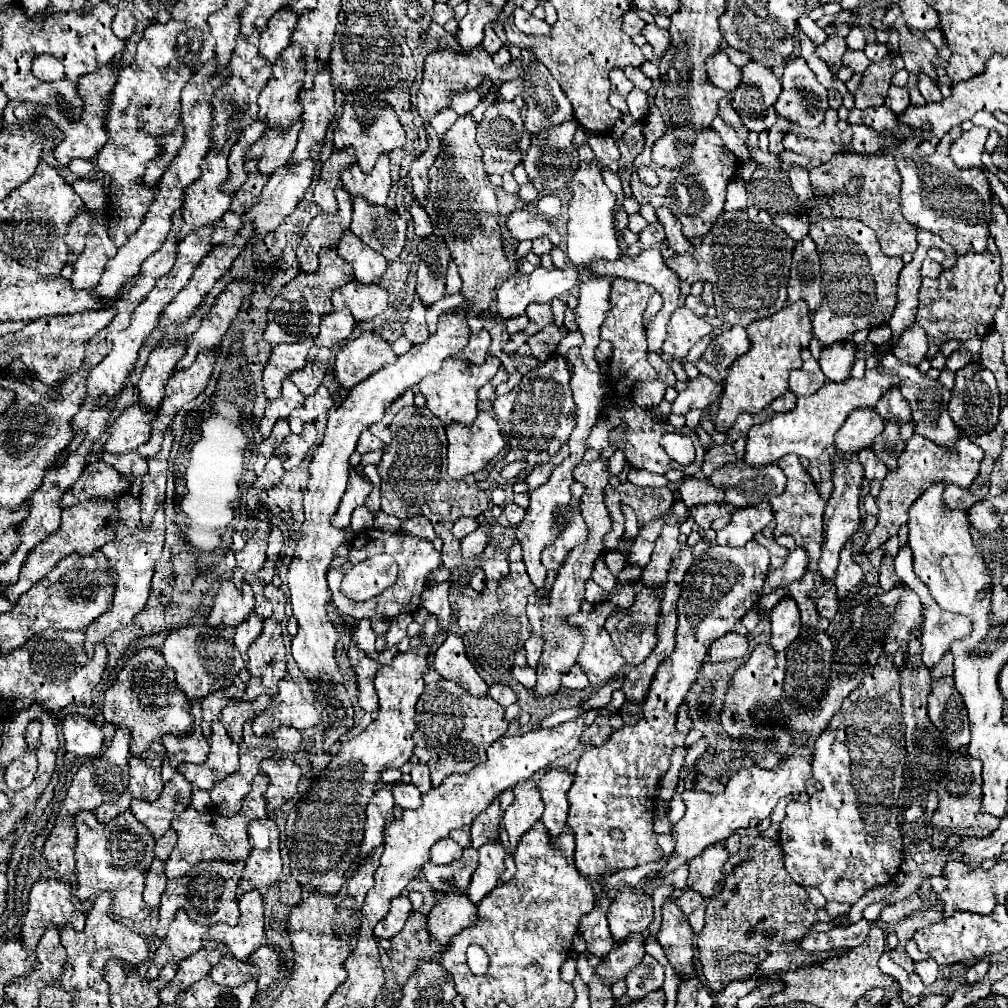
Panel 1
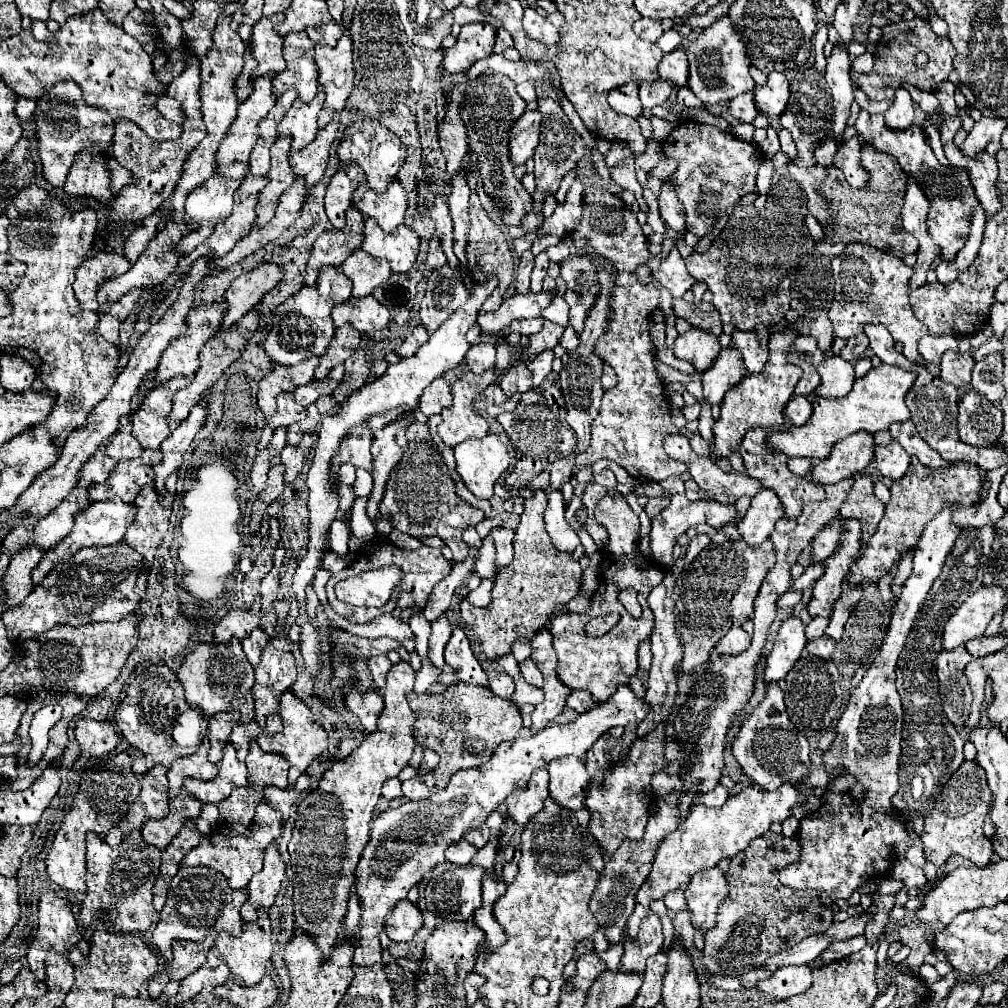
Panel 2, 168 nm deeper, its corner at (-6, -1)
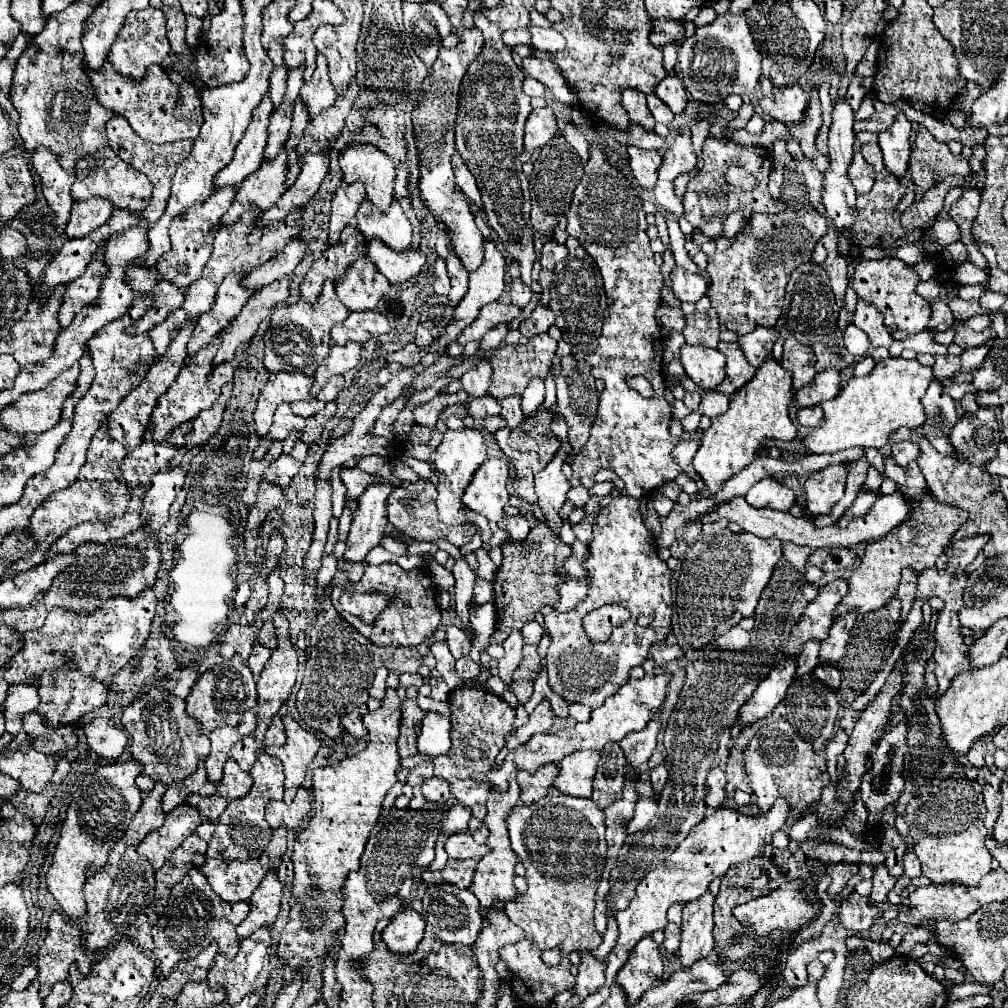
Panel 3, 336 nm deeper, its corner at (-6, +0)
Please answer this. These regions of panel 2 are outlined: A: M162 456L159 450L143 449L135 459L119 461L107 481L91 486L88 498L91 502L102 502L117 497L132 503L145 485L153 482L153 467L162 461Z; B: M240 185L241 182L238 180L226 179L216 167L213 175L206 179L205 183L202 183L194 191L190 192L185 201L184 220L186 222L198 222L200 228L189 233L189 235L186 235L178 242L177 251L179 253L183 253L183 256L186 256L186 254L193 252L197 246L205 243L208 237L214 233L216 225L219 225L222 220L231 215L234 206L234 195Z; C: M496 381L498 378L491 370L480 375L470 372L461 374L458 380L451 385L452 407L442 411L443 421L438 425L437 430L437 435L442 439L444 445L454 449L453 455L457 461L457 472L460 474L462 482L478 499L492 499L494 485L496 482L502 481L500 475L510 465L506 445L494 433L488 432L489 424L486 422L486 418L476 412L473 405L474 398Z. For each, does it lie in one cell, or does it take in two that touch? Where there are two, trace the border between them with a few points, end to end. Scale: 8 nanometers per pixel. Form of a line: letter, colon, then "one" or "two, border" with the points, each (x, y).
A: one
B: one
C: two, border (488, 433), (481, 438), (468, 438), (454, 449)

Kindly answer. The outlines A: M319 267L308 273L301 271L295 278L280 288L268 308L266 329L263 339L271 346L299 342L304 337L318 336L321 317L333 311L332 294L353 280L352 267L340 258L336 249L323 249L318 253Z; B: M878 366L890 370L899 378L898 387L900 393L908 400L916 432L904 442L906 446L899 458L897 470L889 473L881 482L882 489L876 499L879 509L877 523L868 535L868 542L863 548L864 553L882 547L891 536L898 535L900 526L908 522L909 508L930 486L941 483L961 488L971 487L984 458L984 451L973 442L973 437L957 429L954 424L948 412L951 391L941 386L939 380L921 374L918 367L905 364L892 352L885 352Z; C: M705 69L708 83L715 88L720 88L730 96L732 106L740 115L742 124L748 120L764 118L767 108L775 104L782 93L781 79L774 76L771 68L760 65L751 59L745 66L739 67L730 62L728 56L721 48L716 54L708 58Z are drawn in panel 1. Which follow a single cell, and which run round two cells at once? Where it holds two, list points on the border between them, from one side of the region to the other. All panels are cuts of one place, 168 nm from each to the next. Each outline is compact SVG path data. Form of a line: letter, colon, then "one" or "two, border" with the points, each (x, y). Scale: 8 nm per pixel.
A: one
B: two, border (959, 430), (959, 435), (950, 446), (938, 445), (920, 433), (915, 432)
C: two, border (741, 67), (739, 70), (740, 81), (728, 94)

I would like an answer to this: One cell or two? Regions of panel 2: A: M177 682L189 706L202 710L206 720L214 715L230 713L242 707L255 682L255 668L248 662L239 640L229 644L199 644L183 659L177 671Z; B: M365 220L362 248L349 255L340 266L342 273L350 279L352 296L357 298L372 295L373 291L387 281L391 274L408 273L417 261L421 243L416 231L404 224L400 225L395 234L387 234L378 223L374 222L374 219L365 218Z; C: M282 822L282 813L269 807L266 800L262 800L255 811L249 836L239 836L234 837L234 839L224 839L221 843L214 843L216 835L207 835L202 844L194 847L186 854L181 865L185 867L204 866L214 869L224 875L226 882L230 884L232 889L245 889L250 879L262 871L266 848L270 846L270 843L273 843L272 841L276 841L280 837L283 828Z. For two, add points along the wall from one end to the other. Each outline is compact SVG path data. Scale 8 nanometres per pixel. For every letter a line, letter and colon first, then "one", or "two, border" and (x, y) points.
A: one
B: two, border (362, 248), (368, 254), (384, 258), (389, 263), (391, 273)
C: one

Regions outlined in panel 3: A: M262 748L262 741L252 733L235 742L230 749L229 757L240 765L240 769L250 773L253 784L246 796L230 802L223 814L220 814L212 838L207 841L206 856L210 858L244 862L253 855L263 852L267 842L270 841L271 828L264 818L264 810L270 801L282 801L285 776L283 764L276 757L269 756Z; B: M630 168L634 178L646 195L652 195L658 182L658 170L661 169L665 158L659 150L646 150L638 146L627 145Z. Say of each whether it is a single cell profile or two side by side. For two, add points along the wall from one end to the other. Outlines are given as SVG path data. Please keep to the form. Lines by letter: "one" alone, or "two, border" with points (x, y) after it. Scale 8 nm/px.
A: two, border (261, 749), (256, 752), (255, 760), (250, 766), (250, 772)
B: one

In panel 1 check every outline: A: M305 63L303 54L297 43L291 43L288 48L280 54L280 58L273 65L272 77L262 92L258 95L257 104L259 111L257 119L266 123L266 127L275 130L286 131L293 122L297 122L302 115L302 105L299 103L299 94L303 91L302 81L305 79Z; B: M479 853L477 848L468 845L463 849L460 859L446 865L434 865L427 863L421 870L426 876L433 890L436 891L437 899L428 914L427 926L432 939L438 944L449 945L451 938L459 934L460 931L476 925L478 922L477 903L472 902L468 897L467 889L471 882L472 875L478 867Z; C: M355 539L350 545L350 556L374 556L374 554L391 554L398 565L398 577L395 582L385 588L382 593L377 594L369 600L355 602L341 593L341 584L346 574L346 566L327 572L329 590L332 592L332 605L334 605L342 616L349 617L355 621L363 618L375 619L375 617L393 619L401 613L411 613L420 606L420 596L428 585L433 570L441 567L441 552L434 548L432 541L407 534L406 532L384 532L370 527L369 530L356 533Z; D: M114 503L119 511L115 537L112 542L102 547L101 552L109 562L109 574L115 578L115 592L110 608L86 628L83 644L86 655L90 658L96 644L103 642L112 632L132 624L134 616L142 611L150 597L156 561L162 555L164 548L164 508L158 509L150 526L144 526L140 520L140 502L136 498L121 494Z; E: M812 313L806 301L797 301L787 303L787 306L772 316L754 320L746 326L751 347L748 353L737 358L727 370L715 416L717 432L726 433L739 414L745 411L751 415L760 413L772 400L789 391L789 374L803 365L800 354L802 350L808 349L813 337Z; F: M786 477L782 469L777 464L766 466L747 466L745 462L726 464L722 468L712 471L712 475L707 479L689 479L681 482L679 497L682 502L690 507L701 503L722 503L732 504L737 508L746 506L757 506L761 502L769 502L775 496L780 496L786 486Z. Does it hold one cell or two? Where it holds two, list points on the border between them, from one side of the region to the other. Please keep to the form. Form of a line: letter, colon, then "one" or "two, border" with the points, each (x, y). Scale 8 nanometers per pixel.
A: one
B: two, border (466, 893), (458, 891), (453, 887), (449, 891), (438, 894)
C: one
D: one
E: one
F: two, border (707, 479), (714, 486), (720, 486), (724, 490), (724, 500)

